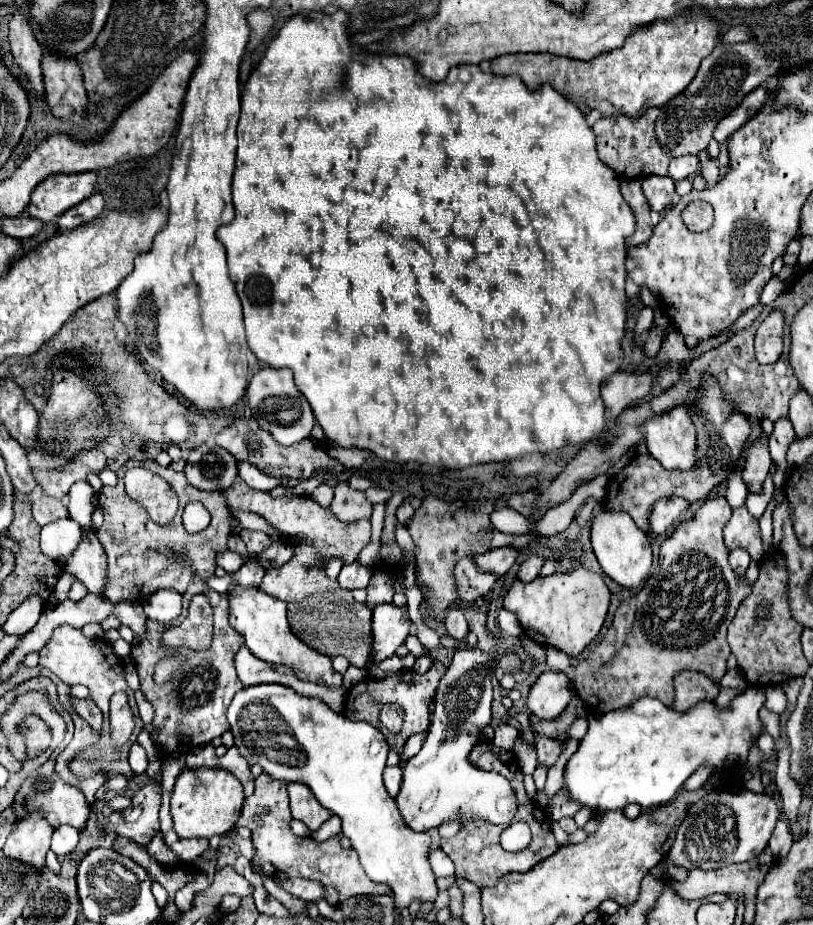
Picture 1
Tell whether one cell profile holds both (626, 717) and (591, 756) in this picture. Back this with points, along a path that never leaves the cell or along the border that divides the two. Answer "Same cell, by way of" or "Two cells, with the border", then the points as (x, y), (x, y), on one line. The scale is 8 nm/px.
Same cell, by way of (604, 733)

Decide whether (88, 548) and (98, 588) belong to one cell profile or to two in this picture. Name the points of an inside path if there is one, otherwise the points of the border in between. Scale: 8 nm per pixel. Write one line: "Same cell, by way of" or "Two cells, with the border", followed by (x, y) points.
Same cell, by way of (96, 582)

